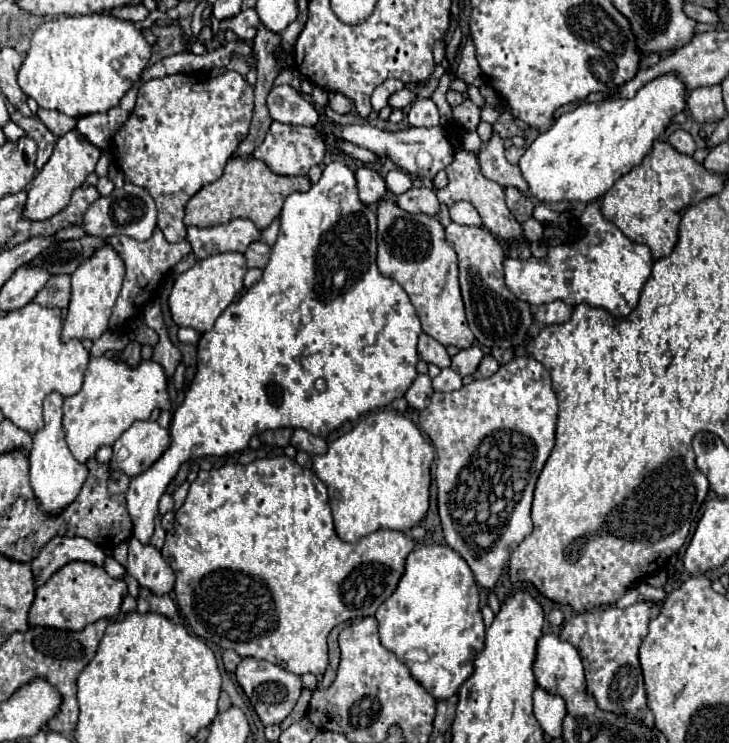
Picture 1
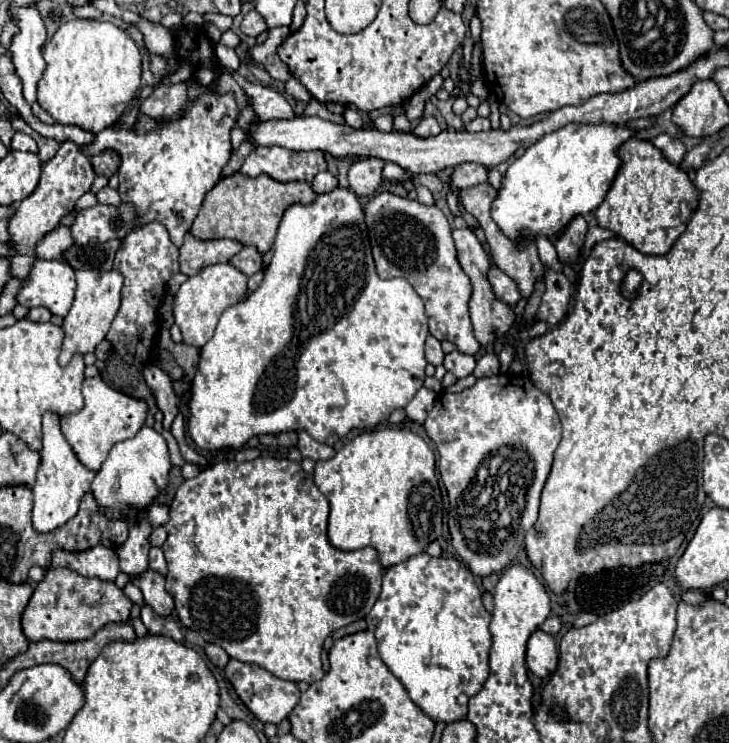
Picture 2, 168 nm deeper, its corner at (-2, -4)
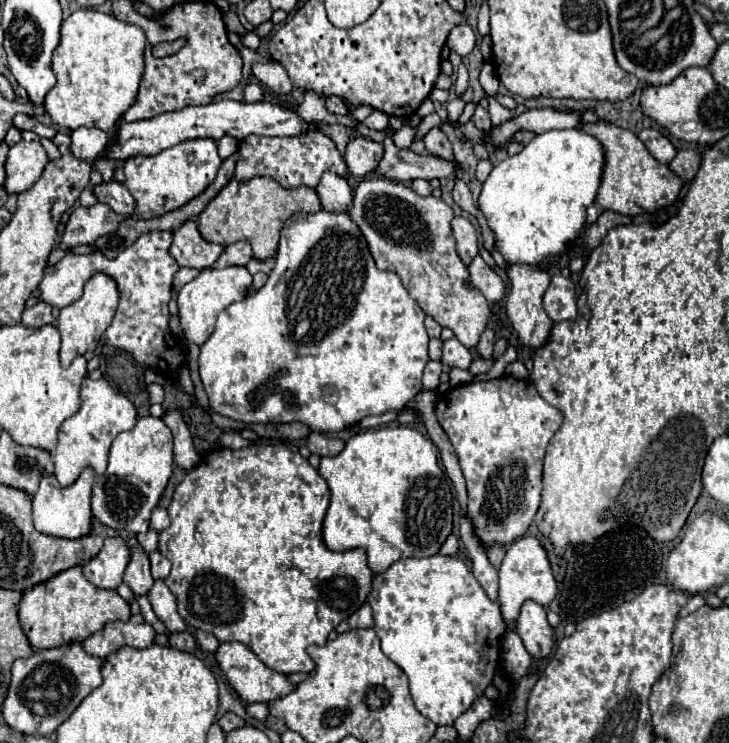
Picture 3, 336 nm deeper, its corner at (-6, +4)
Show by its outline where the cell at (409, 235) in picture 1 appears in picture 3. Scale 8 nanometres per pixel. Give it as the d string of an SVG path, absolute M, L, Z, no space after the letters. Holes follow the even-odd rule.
M370 178L358 184L348 214L366 238L378 270L396 272L408 294L428 316L450 328L466 348L474 348L488 326L490 304L480 292L464 286L468 272L464 272L464 262L456 254L450 232L452 208L442 198L418 196L402 182Z

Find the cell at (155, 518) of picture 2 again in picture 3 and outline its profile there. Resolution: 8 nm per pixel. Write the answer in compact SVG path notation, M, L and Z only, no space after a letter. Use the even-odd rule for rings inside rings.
M156 508L152 512L152 518L150 518L150 530L154 532L162 532L170 526L170 520L168 520L168 512L164 508Z

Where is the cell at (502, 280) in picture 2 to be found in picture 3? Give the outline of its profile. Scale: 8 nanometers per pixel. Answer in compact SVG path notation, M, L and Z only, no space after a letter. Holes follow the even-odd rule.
M482 256L472 258L468 264L468 288L478 288L490 304L496 304L504 298L504 282L502 278L482 260Z

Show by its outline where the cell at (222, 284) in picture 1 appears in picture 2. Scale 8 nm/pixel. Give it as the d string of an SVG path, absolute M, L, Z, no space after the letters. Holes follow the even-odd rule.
M222 262L206 266L180 286L178 294L174 296L174 318L182 330L184 344L202 348L212 338L220 314L246 294L246 280L248 278L244 272L240 272L230 262Z

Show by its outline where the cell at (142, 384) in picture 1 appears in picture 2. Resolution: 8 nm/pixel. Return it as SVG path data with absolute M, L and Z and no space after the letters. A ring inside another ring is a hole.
M100 374L84 380L82 394L84 394L84 408L76 414L68 414L68 416L60 418L62 434L68 440L68 444L72 446L76 458L88 470L98 472L102 462L106 460L106 454L110 452L110 448L120 440L134 438L136 432L144 426L146 416L148 416L148 404L142 398L132 398L132 396L108 386Z

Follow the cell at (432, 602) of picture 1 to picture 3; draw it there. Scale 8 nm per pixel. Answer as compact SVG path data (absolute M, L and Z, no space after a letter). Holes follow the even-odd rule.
M436 554L436 556L430 556L430 558L420 558L420 560L404 558L404 560L394 562L386 572L374 576L372 590L368 594L368 602L372 606L372 614L374 614L374 622L376 622L374 630L376 630L378 638L380 638L382 652L406 672L408 680L410 680L410 694L412 694L416 710L422 716L426 716L428 720L432 720L436 726L452 726L454 720L458 716L462 716L470 708L470 704L476 700L476 696L484 694L484 690L488 688L488 684L492 682L492 678L496 674L496 668L500 666L500 638L508 630L506 622L502 618L502 612L500 612L500 604L488 600L486 592L480 588L480 584L472 576L472 570L460 558L456 558L456 556L442 556L442 554Z

